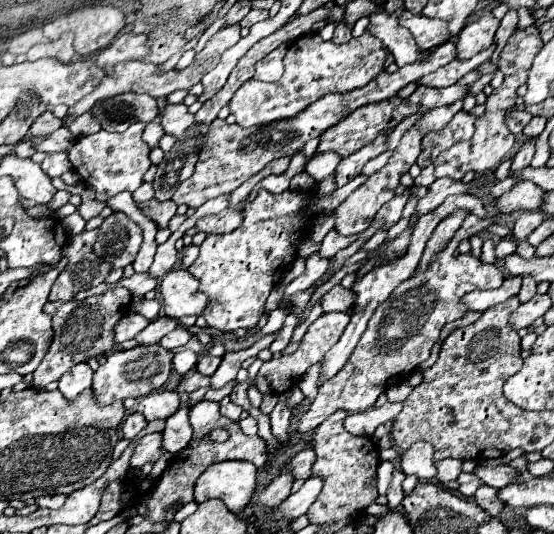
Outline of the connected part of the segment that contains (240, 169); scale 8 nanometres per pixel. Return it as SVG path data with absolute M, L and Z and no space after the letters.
M449 40L447 44L437 46L425 62L415 62L415 64L403 66L397 72L383 70L365 88L355 88L349 92L333 92L329 96L323 96L321 100L317 100L309 108L305 108L305 112L299 112L293 120L279 120L279 122L257 126L257 128L241 128L239 124L227 124L223 120L213 120L209 140L203 144L203 152L199 156L195 172L191 178L187 178L177 188L177 192L173 194L173 202L187 204L191 208L199 208L209 198L217 198L221 194L233 192L245 180L249 180L253 174L257 174L261 168L265 168L271 160L297 152L305 142L309 142L315 136L321 136L327 128L335 126L339 120L349 116L353 110L357 110L365 104L381 102L381 100L395 96L395 92L401 90L403 86L415 82L417 78L421 78L429 72L435 72L439 66L445 66L455 58L457 58L457 46Z

